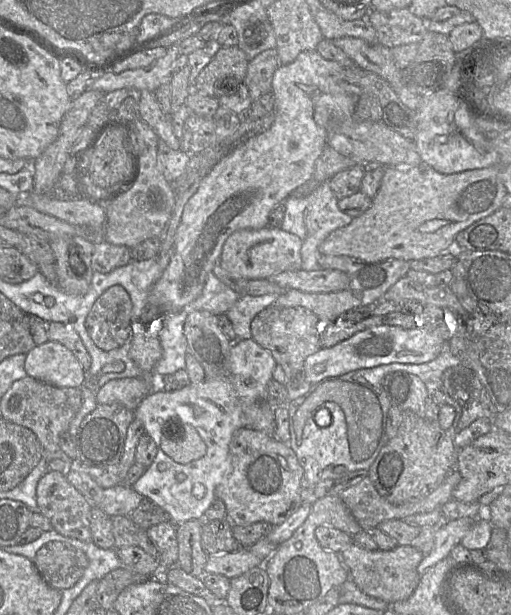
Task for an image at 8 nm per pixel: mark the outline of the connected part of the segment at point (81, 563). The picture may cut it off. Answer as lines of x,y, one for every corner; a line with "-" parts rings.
51,541
37,551
33,563
49,586
62,591
81,579
89,561
83,551
60,541

